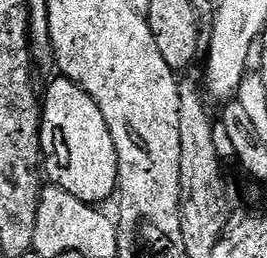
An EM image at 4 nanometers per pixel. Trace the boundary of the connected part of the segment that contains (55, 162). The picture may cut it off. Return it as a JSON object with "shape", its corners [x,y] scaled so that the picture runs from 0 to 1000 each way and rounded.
{"shape":[[[206,295],[206,314],[172,345],[172,376],[154,380],[157,496],[142,504],[142,574],[154,620],[165,628],[165,671],[187,682],[184,698],[217,717],[255,756],[285,756],[315,787],[363,798],[367,779],[397,779],[431,760],[442,713],[442,620],[427,585],[427,558],[412,535],[390,446],[375,446],[375,415],[285,322],[251,298]]]}

